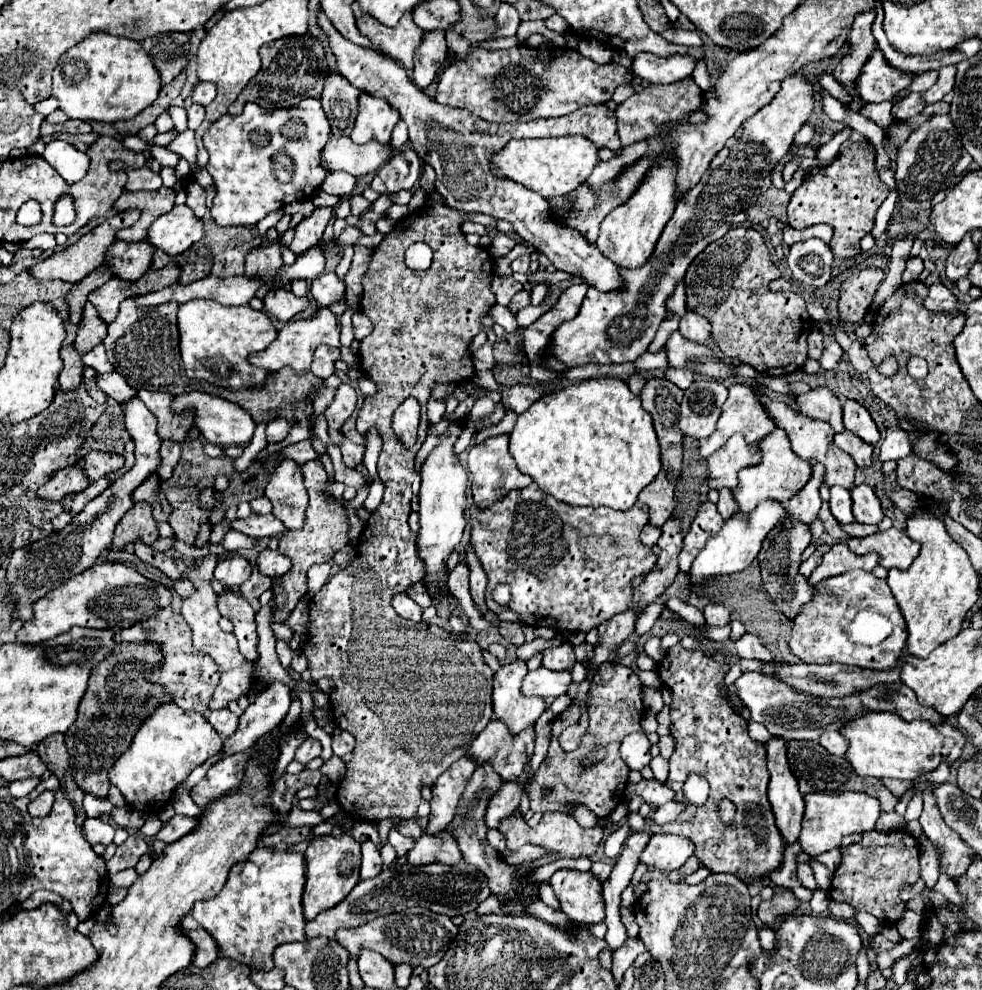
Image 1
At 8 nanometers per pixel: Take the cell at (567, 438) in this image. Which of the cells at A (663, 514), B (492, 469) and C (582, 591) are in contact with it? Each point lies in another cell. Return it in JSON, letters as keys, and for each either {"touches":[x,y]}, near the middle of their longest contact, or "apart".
{"A":{"touches":[650,483]},"B":{"touches":[515,461]},"C":{"touches":[581,506]}}

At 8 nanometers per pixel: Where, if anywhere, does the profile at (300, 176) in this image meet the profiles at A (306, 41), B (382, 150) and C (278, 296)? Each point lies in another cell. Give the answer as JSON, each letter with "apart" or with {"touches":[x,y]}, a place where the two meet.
{"A":{"touches":[270,108]},"B":{"touches":[320,154]},"C":"apart"}

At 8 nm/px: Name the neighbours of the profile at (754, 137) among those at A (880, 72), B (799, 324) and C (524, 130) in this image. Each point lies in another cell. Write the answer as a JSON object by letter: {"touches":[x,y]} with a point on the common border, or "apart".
{"A":"apart","B":{"touches":[704,249]},"C":{"touches":[610,289]}}

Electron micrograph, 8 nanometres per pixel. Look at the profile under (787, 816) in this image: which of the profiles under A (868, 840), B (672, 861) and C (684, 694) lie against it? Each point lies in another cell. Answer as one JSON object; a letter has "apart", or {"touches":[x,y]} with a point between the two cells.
{"A":"apart","B":"apart","C":{"touches":[768,798]}}

